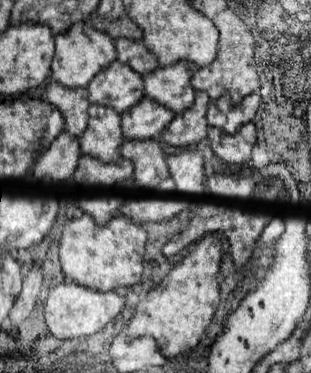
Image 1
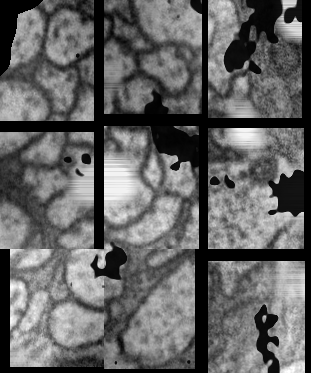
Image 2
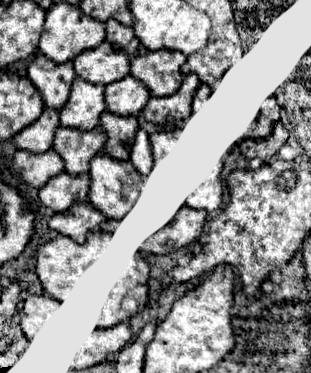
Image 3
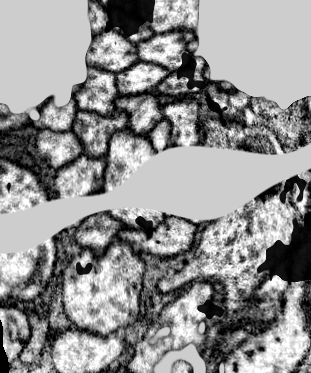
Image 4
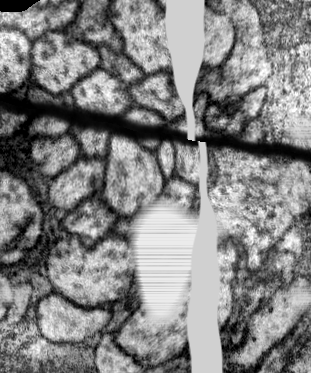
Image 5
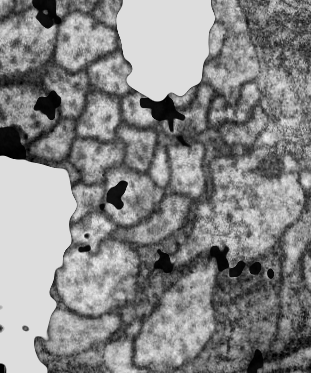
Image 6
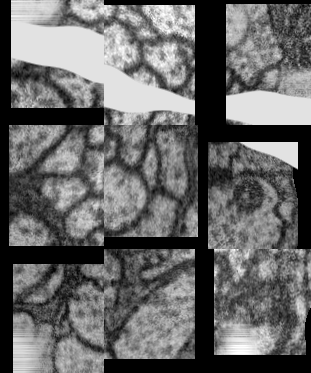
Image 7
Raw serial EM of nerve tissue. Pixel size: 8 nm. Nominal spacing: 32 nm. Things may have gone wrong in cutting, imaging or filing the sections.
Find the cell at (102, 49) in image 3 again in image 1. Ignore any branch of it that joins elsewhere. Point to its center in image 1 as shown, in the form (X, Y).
(117, 87)

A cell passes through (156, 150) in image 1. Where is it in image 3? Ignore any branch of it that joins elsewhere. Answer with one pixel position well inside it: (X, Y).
(121, 131)

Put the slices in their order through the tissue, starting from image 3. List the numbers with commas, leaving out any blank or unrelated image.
3, 6, 2, 7, 5, 4, 1

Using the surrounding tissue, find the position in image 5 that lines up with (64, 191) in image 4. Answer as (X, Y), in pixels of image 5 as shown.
(59, 197)

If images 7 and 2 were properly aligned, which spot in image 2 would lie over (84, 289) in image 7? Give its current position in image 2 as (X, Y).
(85, 249)

